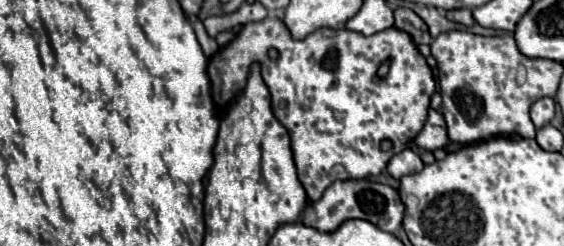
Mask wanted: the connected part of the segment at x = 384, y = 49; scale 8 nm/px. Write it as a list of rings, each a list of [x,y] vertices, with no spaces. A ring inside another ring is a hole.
[[[265,18],[261,22],[245,24],[245,28],[229,44],[219,48],[219,52],[209,58],[207,74],[211,78],[211,96],[219,118],[223,116],[223,110],[229,108],[229,104],[243,92],[249,78],[249,68],[255,62],[261,66],[261,78],[269,88],[273,114],[289,130],[297,174],[309,200],[319,200],[325,188],[329,188],[329,184],[333,184],[335,180],[357,180],[381,174],[391,156],[401,152],[405,144],[413,140],[423,128],[427,120],[429,98],[437,86],[431,68],[417,52],[411,36],[397,28],[387,28],[385,32],[377,32],[377,36],[361,36],[345,28],[319,28],[305,40],[295,40],[291,38],[283,20]],[[269,48],[279,50],[277,60],[271,60],[267,56]],[[387,58],[391,58],[391,66],[387,76],[381,78],[377,70]],[[335,110],[343,112],[345,118],[337,120]],[[383,140],[389,140],[393,148],[383,152]]]

